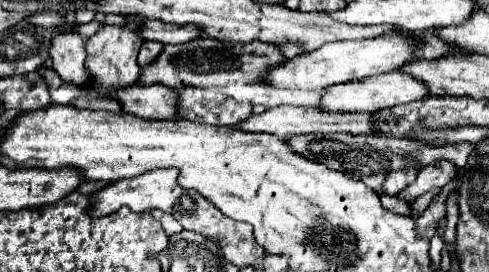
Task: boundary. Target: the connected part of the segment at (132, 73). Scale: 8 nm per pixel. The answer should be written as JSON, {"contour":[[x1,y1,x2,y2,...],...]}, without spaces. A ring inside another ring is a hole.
{"contour":[[131,19,125,27,105,25,93,37,87,39,85,69,89,73,89,83,79,87,85,97,115,97,121,89,129,89,129,85,135,85,135,81,139,79,137,53,143,43,135,29,141,25,141,21,143,19]]}

